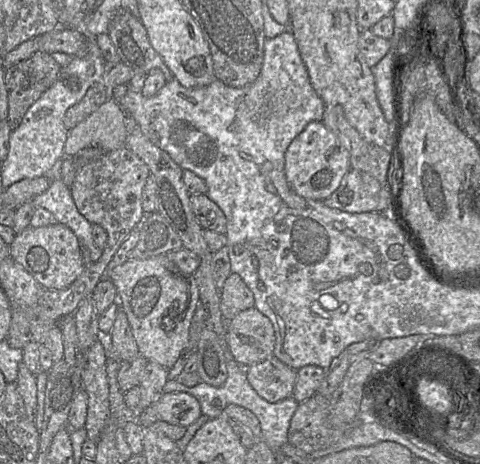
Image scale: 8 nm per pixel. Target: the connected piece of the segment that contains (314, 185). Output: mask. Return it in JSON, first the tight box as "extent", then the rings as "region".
{"extent":[285,121,350,200],"region":[[[322,121],[310,122],[288,146],[285,152],[285,176],[290,188],[299,196],[311,200],[325,200],[339,187],[350,166],[350,143],[344,135],[337,135]]]}

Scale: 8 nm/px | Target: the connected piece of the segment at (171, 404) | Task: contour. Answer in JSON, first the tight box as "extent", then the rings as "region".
{"extent":[152,392,202,428],"region":[[[185,392],[161,393],[152,405],[159,420],[185,428],[202,415],[198,400]]]}

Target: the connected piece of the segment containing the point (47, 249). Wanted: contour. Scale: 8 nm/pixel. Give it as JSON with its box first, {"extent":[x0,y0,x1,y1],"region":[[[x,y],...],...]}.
{"extent":[9,223,85,290],"region":[[[60,223],[42,227],[29,226],[16,235],[9,245],[9,250],[13,260],[48,290],[62,290],[69,287],[85,267],[82,246],[77,236],[69,227]]]}

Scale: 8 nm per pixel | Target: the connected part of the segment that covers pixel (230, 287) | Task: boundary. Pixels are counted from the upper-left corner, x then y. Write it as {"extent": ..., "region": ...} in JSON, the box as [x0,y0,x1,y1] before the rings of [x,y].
{"extent":[220,273,255,322],"region":[[[231,273],[221,290],[220,309],[224,319],[229,322],[240,312],[253,307],[255,299],[252,291],[238,274]]]}

